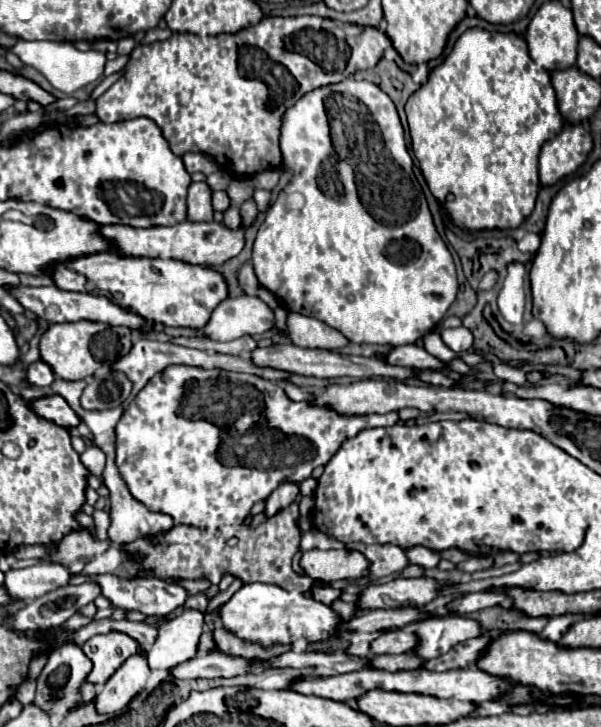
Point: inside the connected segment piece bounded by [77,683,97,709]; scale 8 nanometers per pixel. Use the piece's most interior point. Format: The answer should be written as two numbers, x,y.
88,694

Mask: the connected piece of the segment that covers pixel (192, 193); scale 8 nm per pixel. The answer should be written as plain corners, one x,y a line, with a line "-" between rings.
201,181
189,187
187,195
187,219
189,221
213,221
213,205
211,205
211,187

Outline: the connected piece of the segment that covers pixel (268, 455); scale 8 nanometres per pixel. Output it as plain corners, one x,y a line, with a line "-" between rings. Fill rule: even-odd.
171,365
157,373
123,413
115,429
117,467
123,481
129,485
131,495
151,511
171,515
177,525
190,525
205,533
215,533
223,523
243,523
253,503
267,499
285,479
301,483
311,477
311,471
319,465
327,465
345,439
355,437
363,429
391,427
395,423
399,423
397,413
340,416
329,407
311,407
307,401
293,403
279,385
257,375

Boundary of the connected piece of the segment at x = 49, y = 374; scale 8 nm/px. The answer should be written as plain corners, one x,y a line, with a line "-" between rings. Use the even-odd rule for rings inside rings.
35,361
27,367
27,381
37,385
37,387
49,387
53,383
53,371
47,363
43,361

